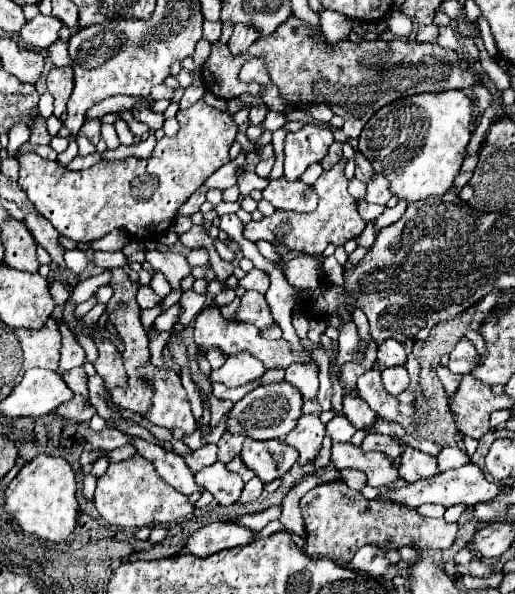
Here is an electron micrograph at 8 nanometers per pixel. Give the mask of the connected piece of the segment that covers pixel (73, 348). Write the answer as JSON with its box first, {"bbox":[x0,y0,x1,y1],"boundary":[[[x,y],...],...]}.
{"bbox":[56,320,84,372],"boundary":[[[56,320],[58,330],[62,334],[62,358],[60,358],[60,372],[72,370],[76,366],[84,364],[84,348],[76,342],[74,334],[70,332],[68,324],[64,320]]]}

